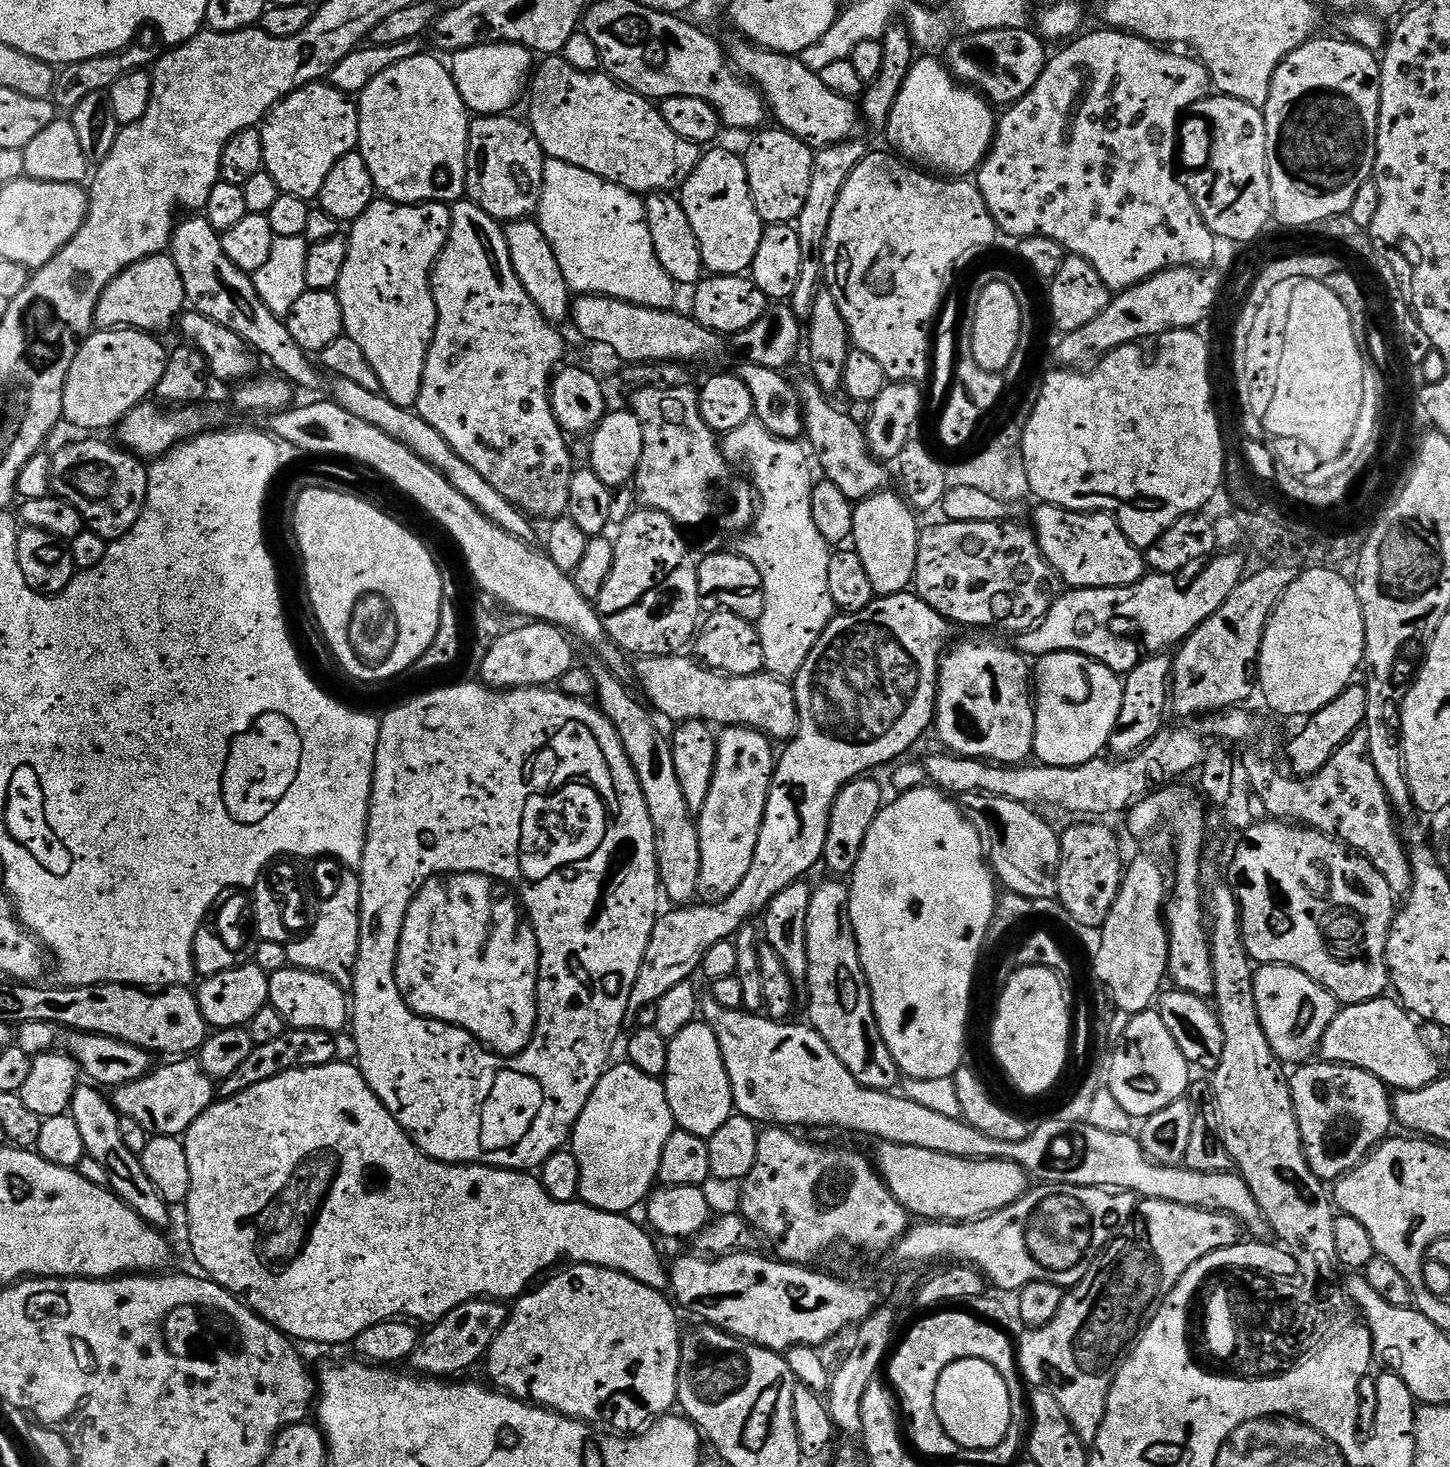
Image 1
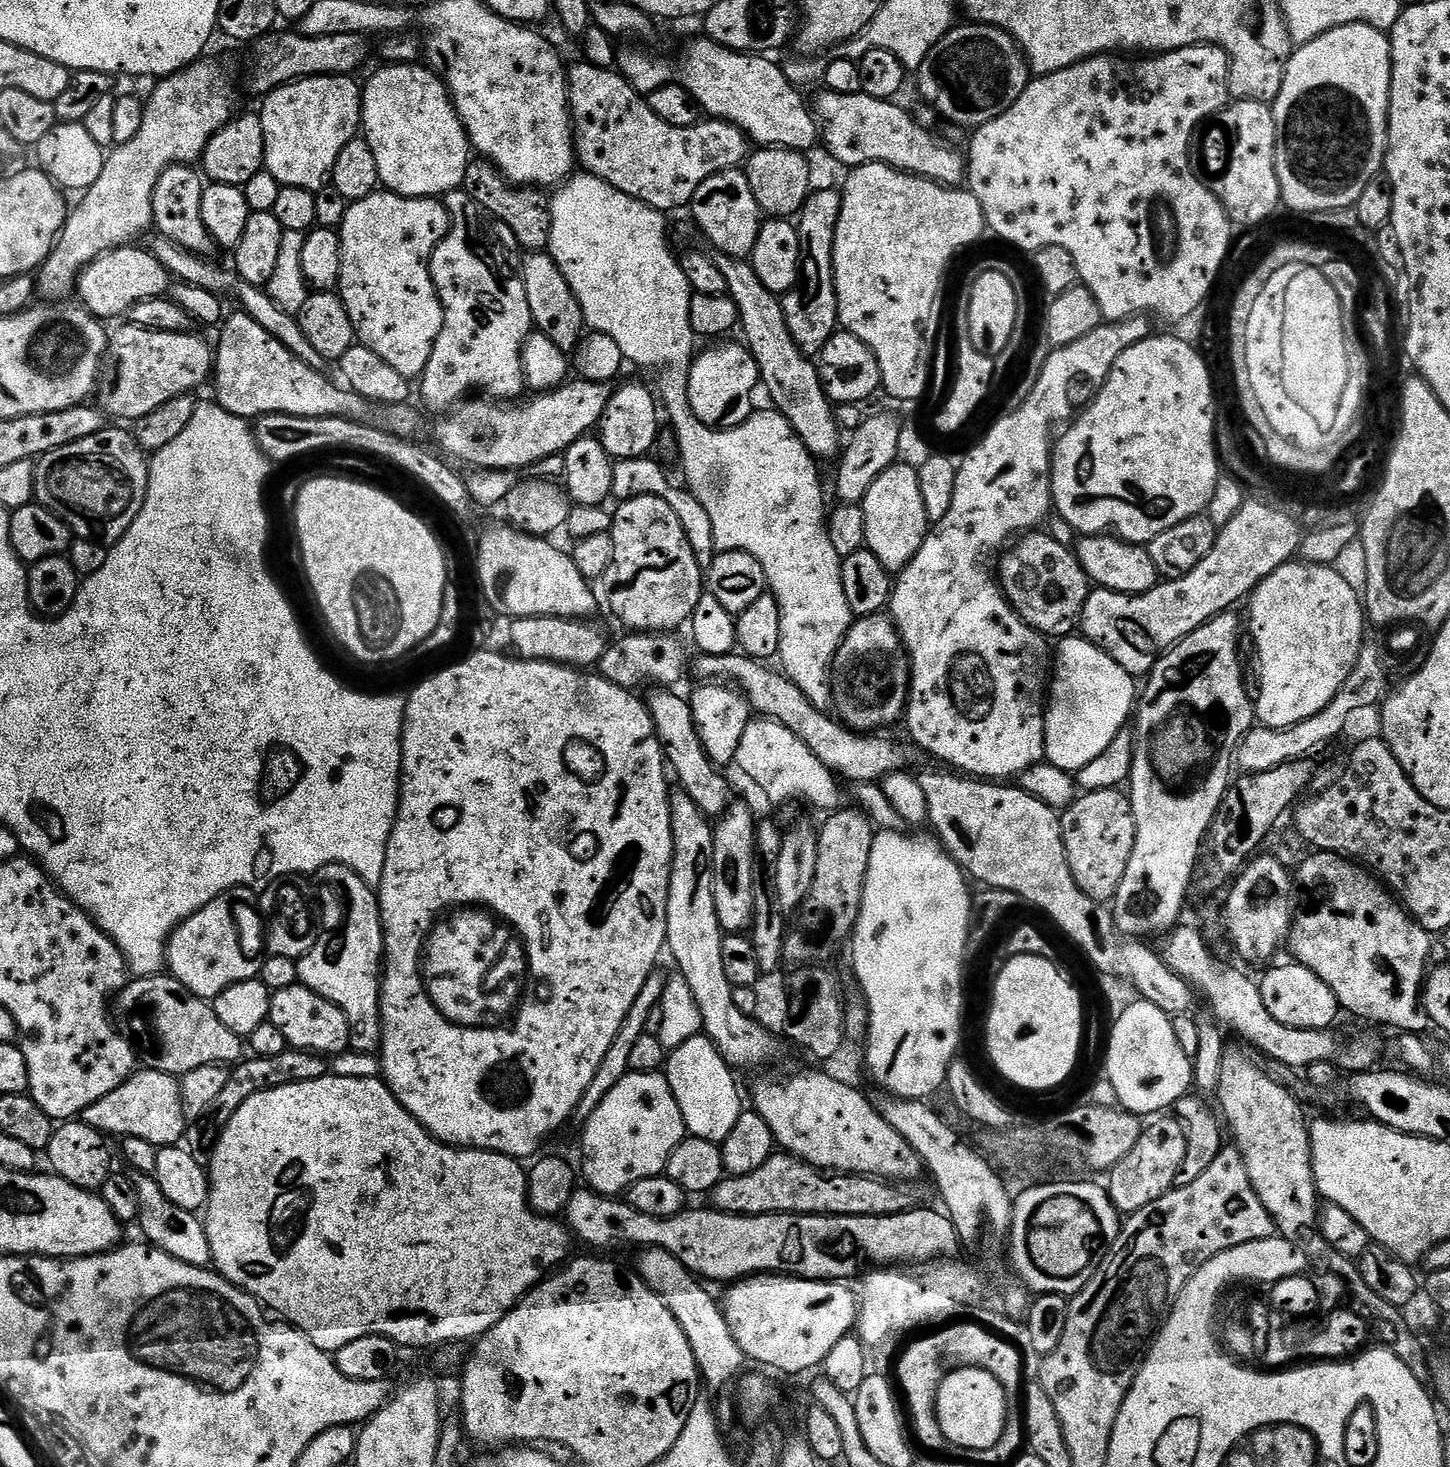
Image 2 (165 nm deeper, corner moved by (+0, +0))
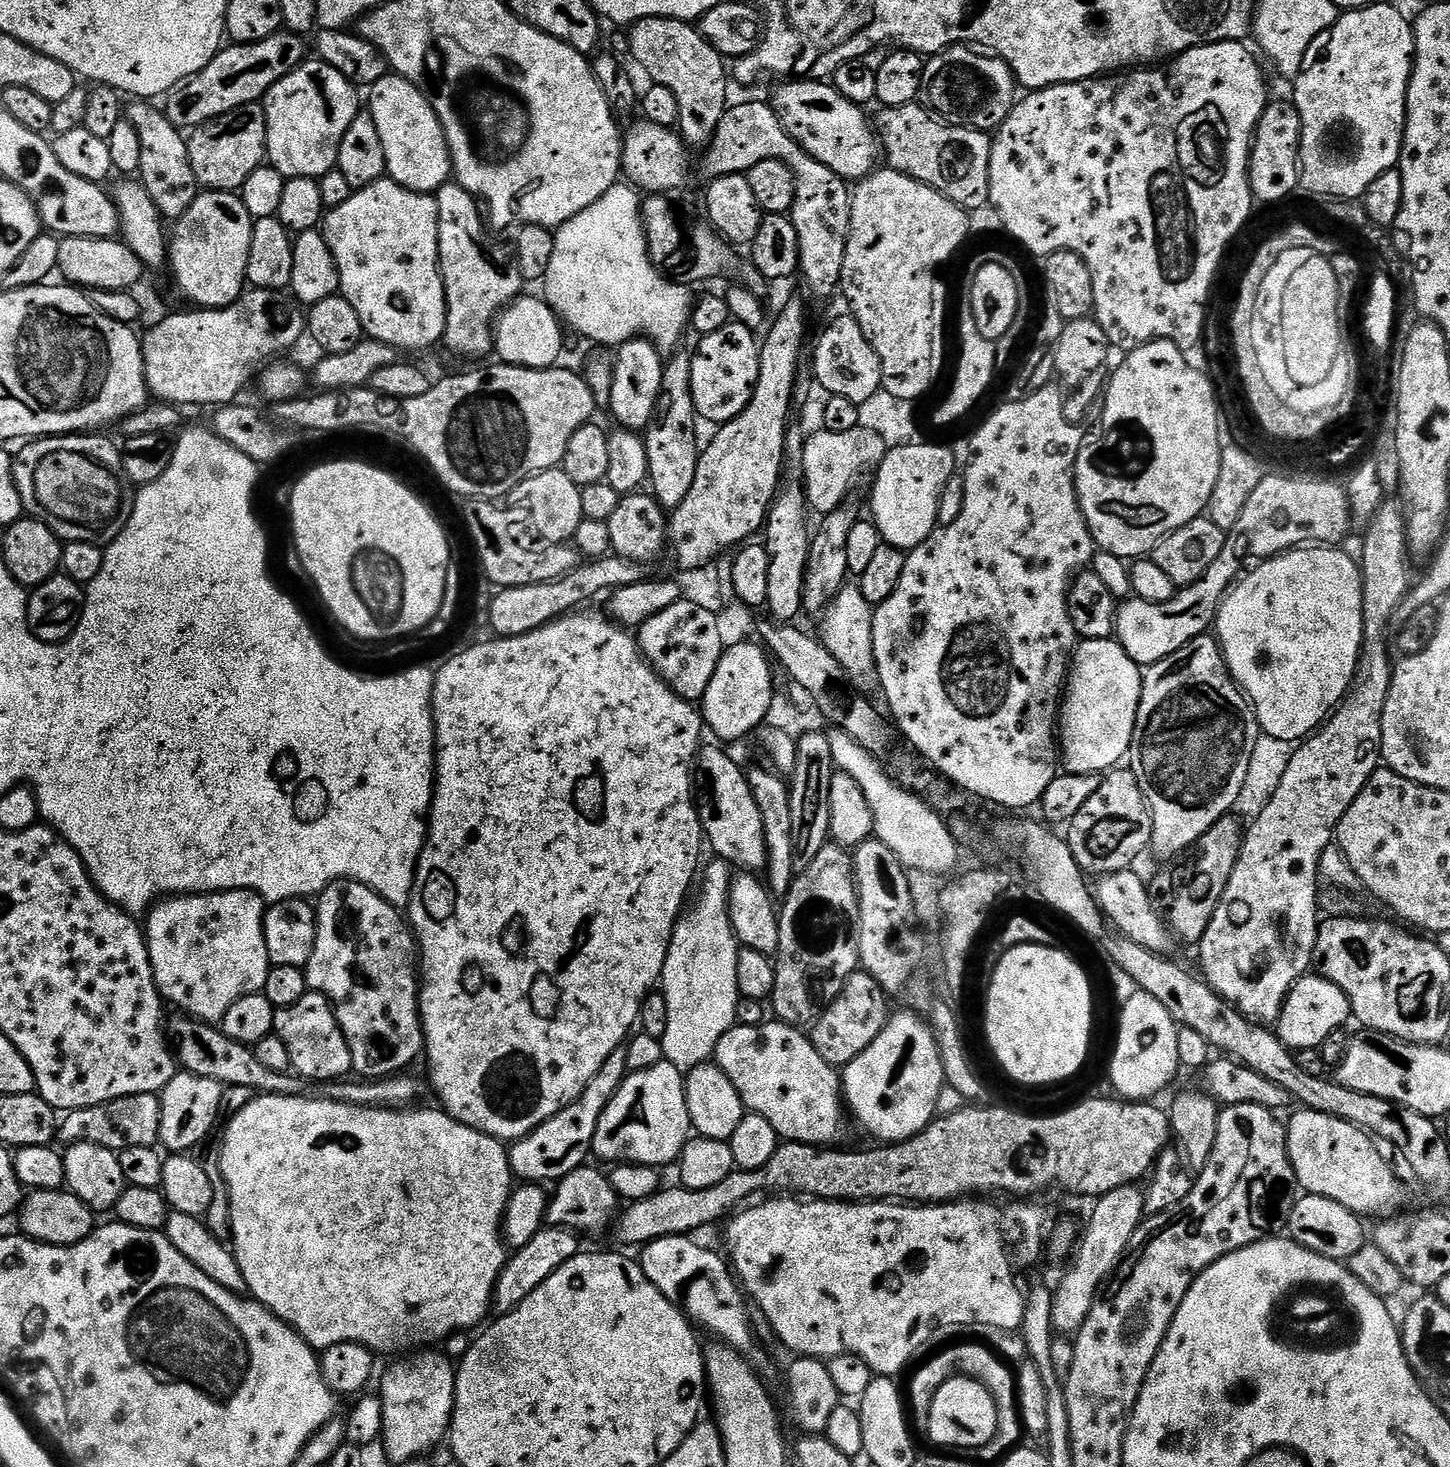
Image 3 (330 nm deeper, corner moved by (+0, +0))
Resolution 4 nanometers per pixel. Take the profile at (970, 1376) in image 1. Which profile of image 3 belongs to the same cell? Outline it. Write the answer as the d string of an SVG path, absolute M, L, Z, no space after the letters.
M953 1375L934 1394L934 1402L928 1411L926 1427L928 1436L937 1444L937 1449L969 1448L975 1450L987 1446L994 1438L998 1426L996 1403L991 1394L984 1389L979 1380L968 1379L964 1375Z

